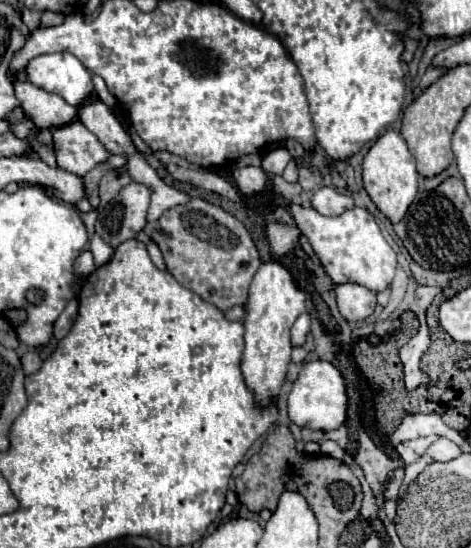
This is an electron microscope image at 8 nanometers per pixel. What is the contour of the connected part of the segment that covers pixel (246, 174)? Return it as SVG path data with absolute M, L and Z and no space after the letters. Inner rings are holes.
M243 166L243 168L235 168L233 170L233 178L239 186L239 190L245 194L245 196L253 196L253 194L259 194L265 190L267 186L267 176L261 168L255 168L255 166Z

